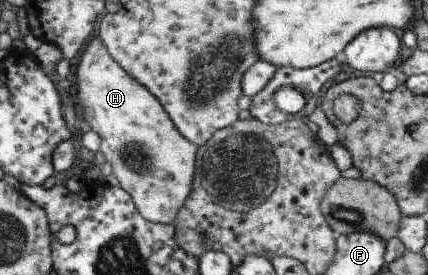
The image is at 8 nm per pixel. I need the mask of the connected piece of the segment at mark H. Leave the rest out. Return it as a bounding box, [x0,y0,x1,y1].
[75,34,199,224]

